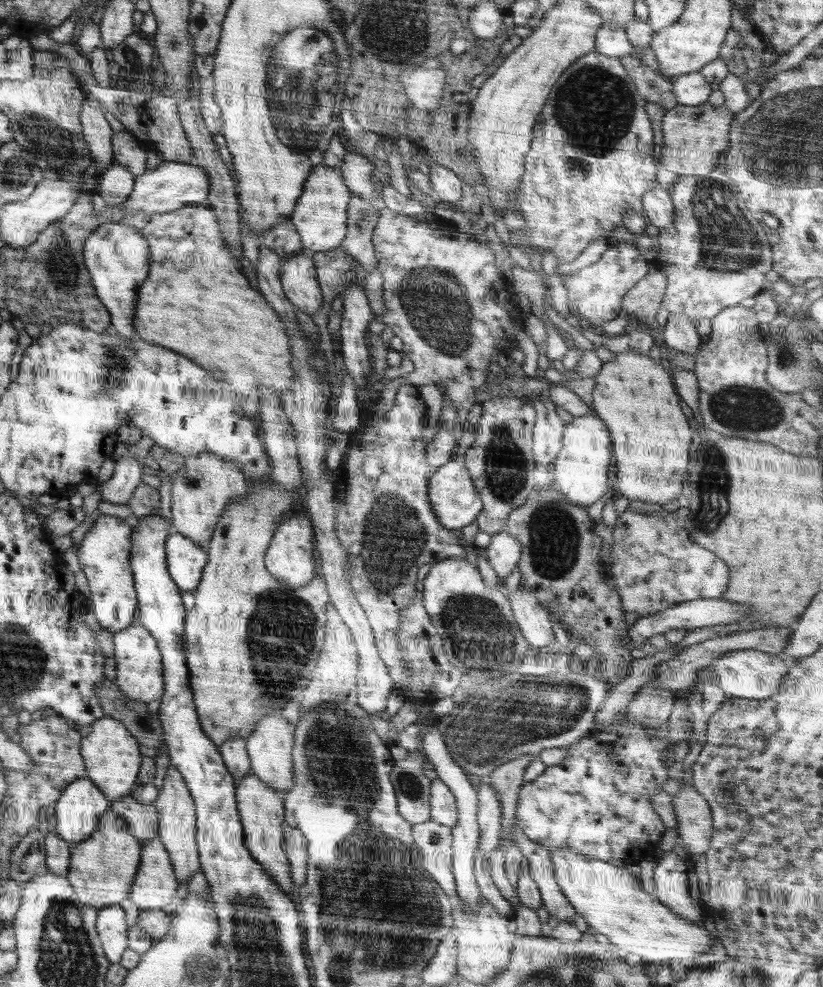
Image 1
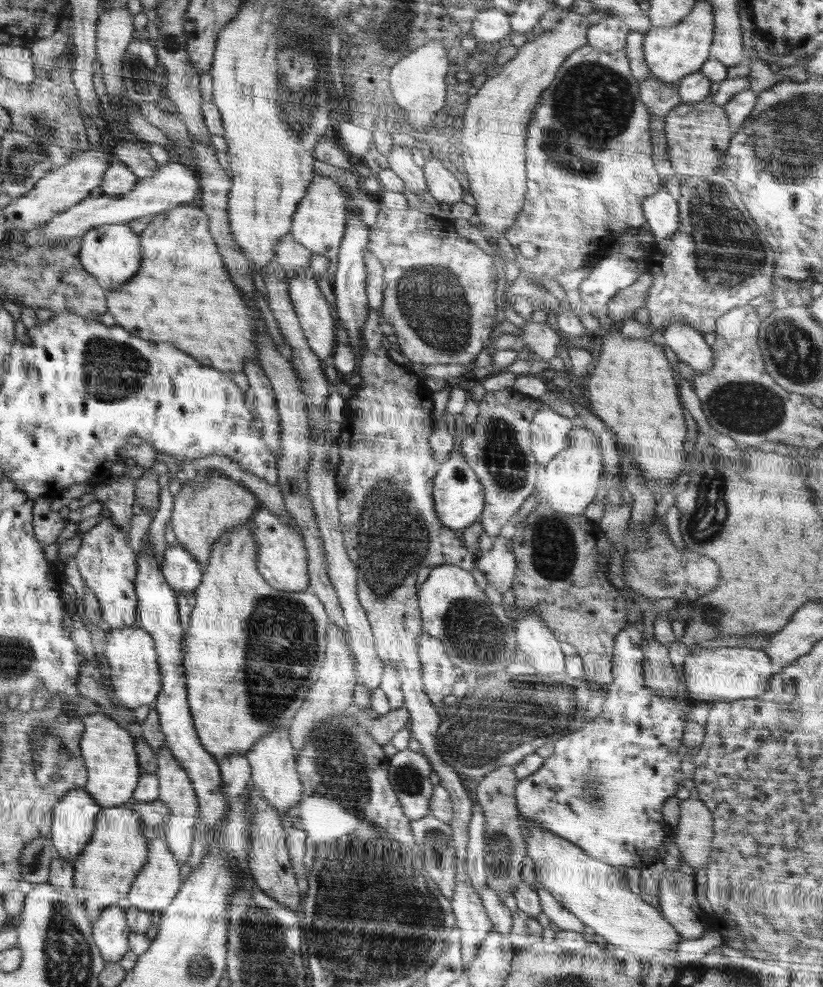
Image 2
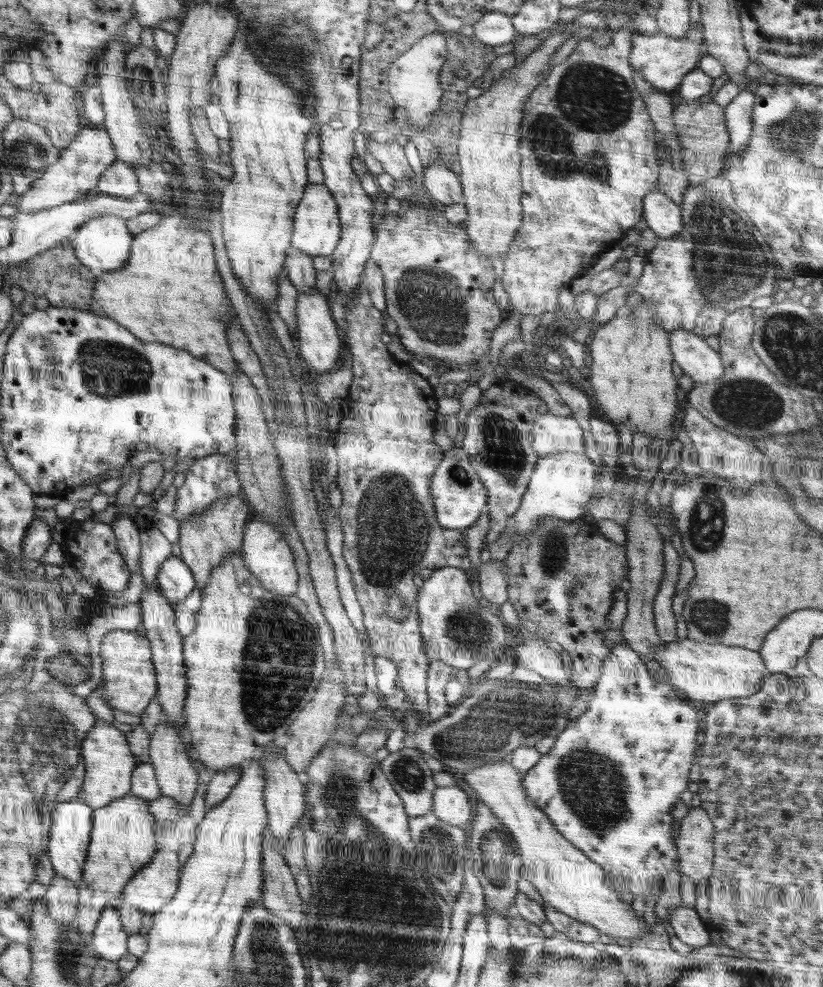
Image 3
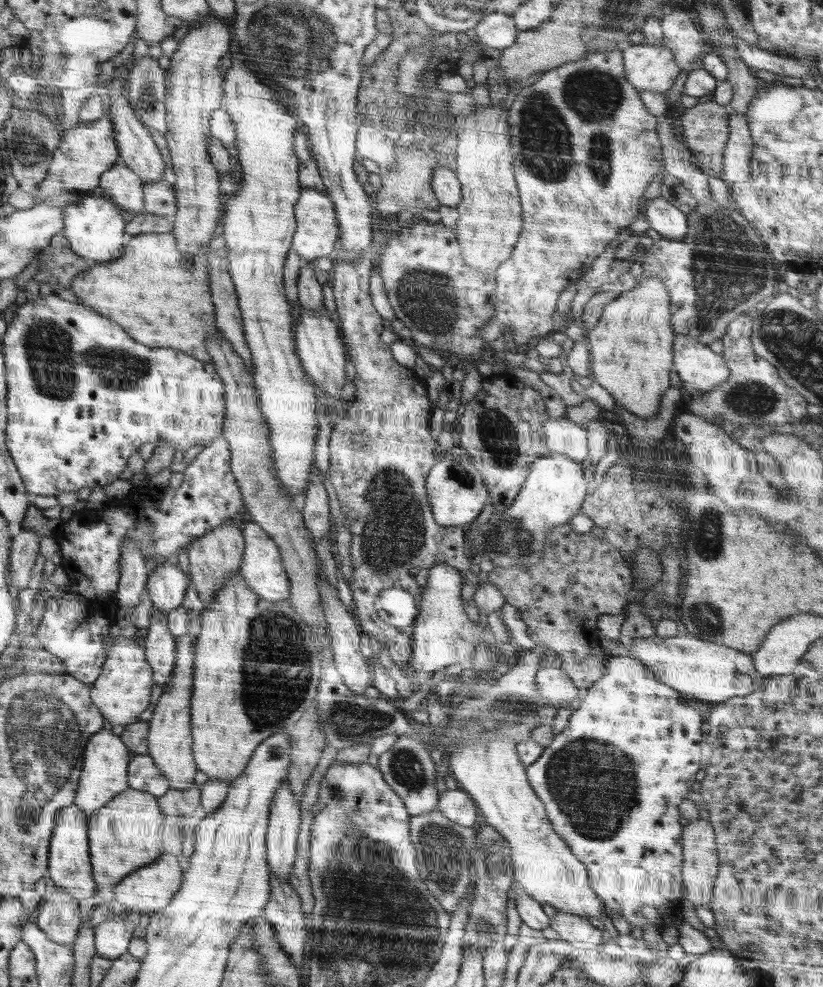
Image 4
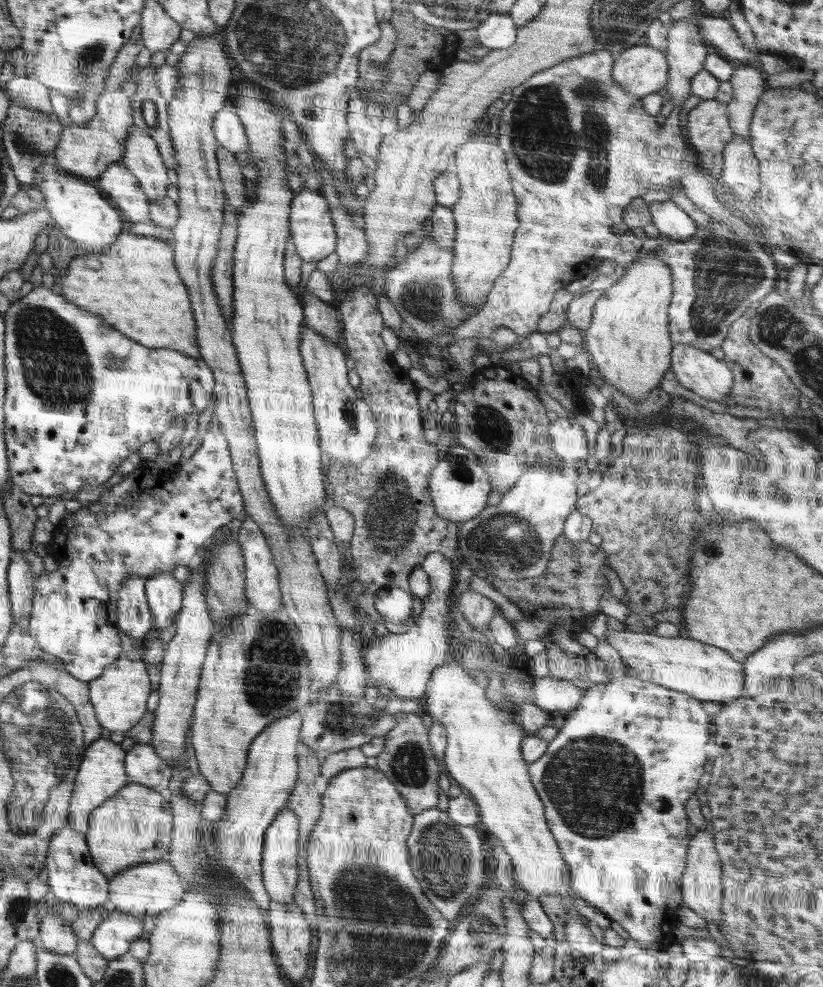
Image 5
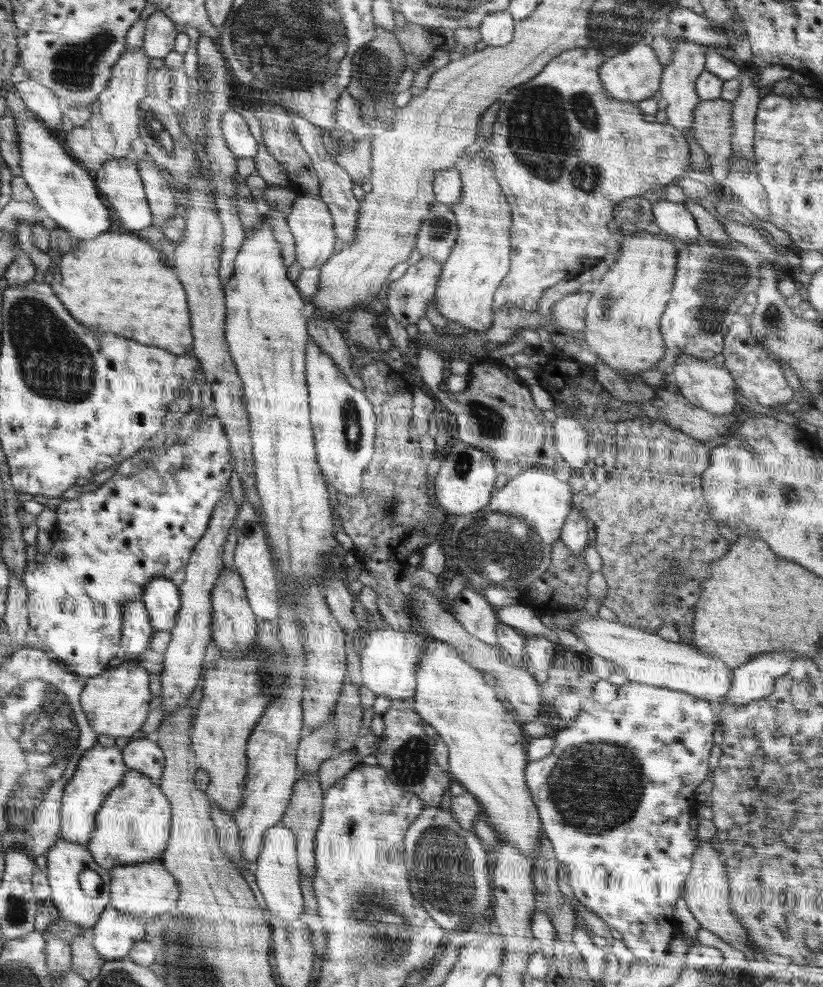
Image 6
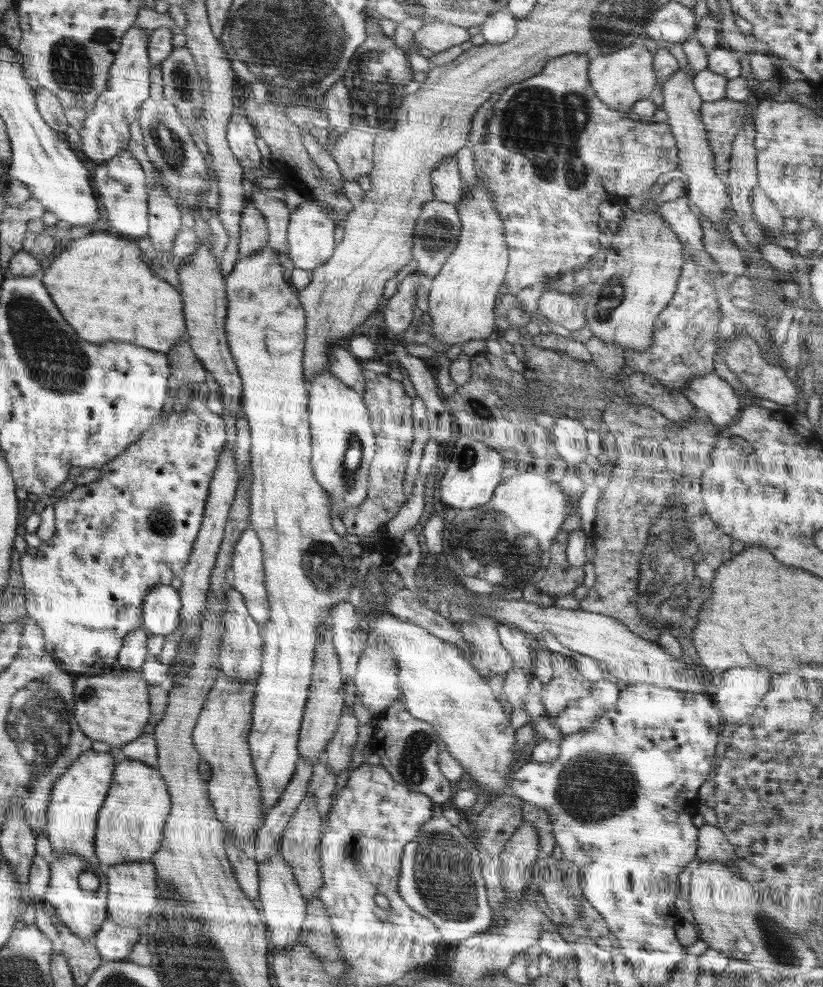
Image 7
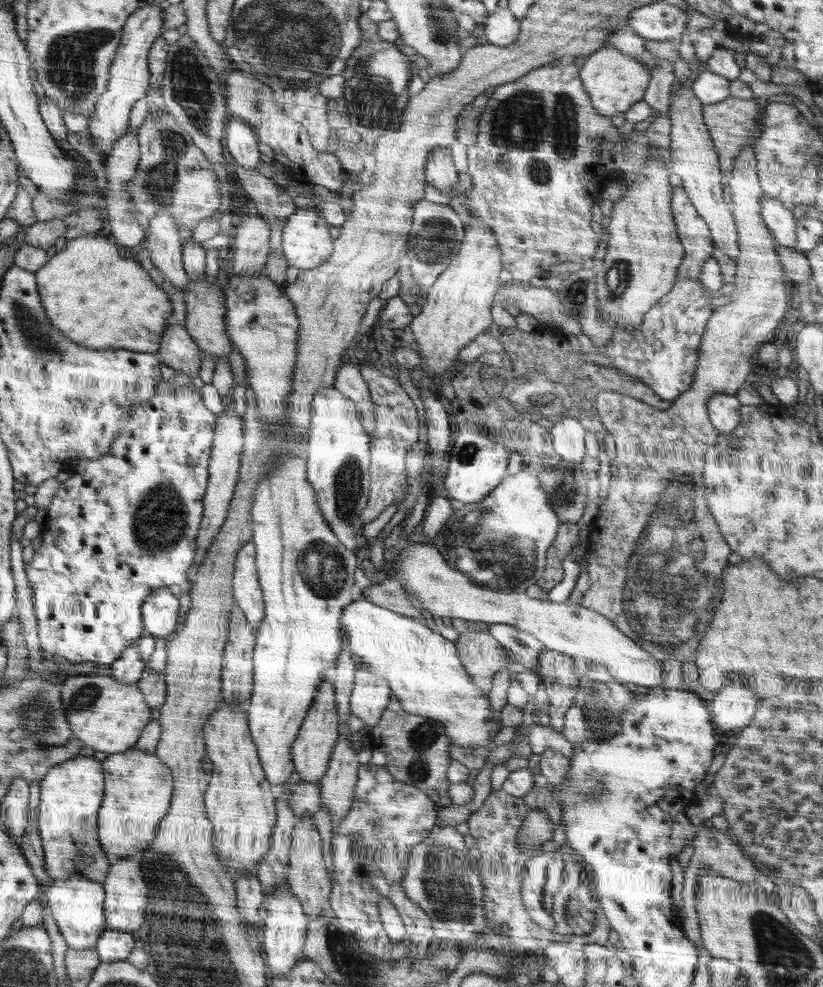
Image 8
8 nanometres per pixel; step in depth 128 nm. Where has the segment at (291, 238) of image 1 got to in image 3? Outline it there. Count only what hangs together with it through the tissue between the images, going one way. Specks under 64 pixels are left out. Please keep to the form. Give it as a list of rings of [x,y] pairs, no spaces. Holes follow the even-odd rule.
[[[298,249],[286,252],[282,272],[296,288],[299,294],[318,294],[316,286],[316,269],[313,257]]]

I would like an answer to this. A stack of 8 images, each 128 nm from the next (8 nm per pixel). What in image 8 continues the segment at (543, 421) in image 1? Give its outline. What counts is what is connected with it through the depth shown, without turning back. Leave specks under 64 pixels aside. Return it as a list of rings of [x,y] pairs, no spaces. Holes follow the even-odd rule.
[[[560,420],[552,428],[554,450],[568,462],[580,462],[584,458],[584,433],[581,420]]]

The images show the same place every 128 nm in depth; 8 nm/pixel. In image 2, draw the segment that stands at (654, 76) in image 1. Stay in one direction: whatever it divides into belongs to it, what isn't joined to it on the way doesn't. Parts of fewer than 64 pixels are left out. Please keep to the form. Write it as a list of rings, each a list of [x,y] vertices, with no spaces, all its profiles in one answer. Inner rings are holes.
[[[652,76],[644,78],[644,82],[639,82],[639,93],[650,114],[661,119],[664,119],[672,108],[681,104],[675,85],[664,84]]]

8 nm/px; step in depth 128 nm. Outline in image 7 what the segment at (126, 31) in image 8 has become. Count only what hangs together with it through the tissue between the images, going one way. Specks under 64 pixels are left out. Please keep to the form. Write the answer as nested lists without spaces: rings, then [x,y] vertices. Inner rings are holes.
[[[132,26],[122,41],[122,47],[115,56],[112,70],[112,86],[99,96],[95,107],[87,113],[83,122],[81,155],[97,166],[114,159],[128,148],[130,142],[130,124],[138,117],[143,101],[150,96],[149,71],[152,66],[148,55],[148,36],[152,32]]]

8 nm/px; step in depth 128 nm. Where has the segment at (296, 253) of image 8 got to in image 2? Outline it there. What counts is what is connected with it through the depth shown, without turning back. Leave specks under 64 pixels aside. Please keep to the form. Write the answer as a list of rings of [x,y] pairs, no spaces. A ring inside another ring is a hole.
[[[315,173],[309,182],[306,194],[297,204],[291,222],[292,236],[305,246],[313,254],[321,254],[330,259],[330,268],[326,271],[326,276],[333,286],[334,277],[338,264],[338,251],[344,238],[347,223],[347,200],[343,188],[330,176],[318,175]]]

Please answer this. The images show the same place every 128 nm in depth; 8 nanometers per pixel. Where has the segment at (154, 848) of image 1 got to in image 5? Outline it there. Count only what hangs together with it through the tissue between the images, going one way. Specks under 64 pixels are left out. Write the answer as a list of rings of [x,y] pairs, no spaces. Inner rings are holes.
[[[159,860],[128,867],[127,870],[117,874],[110,881],[106,903],[116,911],[136,917],[143,918],[146,914],[155,916],[168,908],[174,908],[176,902],[180,902],[184,890],[186,890],[185,883],[176,874],[172,864],[167,860]]]

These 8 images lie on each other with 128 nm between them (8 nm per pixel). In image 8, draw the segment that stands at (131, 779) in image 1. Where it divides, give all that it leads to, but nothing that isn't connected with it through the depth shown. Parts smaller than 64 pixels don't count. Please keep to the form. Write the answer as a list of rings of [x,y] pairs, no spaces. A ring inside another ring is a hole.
[[[76,756],[66,763],[56,765],[40,782],[37,821],[49,884],[76,873],[100,884],[107,878],[110,862],[100,846],[97,833],[97,818],[104,789],[102,764],[96,762],[93,756]]]

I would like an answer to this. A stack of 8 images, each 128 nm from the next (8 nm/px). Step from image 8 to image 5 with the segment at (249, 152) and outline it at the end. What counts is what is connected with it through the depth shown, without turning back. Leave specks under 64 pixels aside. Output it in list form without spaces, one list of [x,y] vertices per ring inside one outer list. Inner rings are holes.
[[[230,106],[220,109],[213,120],[213,133],[219,146],[226,148],[229,152],[248,153],[248,139],[238,115],[230,109]]]

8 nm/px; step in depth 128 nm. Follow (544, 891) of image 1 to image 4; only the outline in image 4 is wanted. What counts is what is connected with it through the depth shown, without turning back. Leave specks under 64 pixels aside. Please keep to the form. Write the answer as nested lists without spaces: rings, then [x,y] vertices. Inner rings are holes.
[[[554,912],[550,927],[558,933],[559,938],[573,944],[578,941],[588,942],[589,945],[594,944],[594,949],[600,949],[595,947],[600,946],[601,926],[589,918]]]

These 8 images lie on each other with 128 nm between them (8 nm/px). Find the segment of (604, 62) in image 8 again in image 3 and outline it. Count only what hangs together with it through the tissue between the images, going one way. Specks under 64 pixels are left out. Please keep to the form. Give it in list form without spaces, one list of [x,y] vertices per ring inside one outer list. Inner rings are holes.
[[[693,26],[692,30],[682,39],[672,38],[666,34],[652,35],[636,34],[632,40],[630,50],[630,66],[633,72],[644,76],[644,80],[658,91],[672,91],[678,89],[685,75],[696,69],[696,62],[700,58],[700,48],[704,44],[703,26]]]

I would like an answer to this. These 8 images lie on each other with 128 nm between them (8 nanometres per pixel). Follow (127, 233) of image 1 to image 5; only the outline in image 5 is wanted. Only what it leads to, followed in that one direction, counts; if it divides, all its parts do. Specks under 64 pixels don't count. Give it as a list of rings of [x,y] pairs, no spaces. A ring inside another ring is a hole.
[[[54,154],[44,157],[43,164],[35,170],[35,184],[44,195],[42,206],[50,213],[55,226],[76,245],[78,252],[104,252],[110,248],[116,236],[122,233],[122,220],[118,210],[112,208],[100,194],[97,186],[92,182],[82,180],[75,174],[70,174],[59,166]]]

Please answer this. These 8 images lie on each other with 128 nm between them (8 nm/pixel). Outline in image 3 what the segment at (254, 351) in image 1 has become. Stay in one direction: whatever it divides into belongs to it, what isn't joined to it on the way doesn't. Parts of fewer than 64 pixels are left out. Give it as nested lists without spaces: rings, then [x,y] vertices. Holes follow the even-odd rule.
[[[170,209],[155,227],[136,235],[131,247],[132,264],[128,264],[128,268],[122,268],[120,272],[104,272],[97,277],[100,280],[92,293],[93,300],[112,320],[120,320],[124,328],[132,328],[140,340],[162,342],[188,351],[224,374],[235,376],[237,362],[226,340],[226,324],[234,318],[234,312],[216,272],[214,250],[206,228],[195,227],[190,219]],[[126,296],[130,304],[126,304]],[[148,304],[152,314],[148,314]]]

